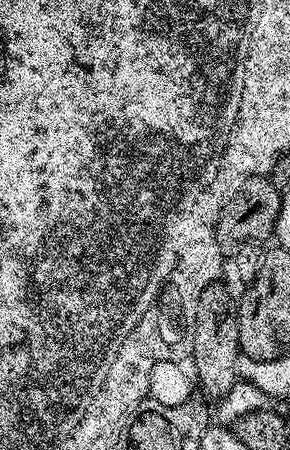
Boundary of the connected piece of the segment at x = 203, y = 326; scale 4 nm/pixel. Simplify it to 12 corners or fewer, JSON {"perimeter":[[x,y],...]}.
{"perimeter":[[197,293],[193,379],[219,401],[239,380],[236,304]]}

